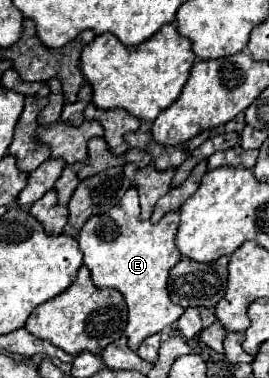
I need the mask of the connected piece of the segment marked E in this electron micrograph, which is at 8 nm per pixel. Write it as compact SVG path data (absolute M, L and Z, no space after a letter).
M129 187L123 199L105 215L89 219L79 233L79 249L83 251L83 263L91 271L95 287L117 289L123 293L129 307L127 339L129 349L137 351L143 339L159 333L163 327L175 323L183 315L183 307L169 299L167 277L173 265L181 261L181 253L175 245L179 227L179 213L165 215L159 223L139 219L137 189Z

